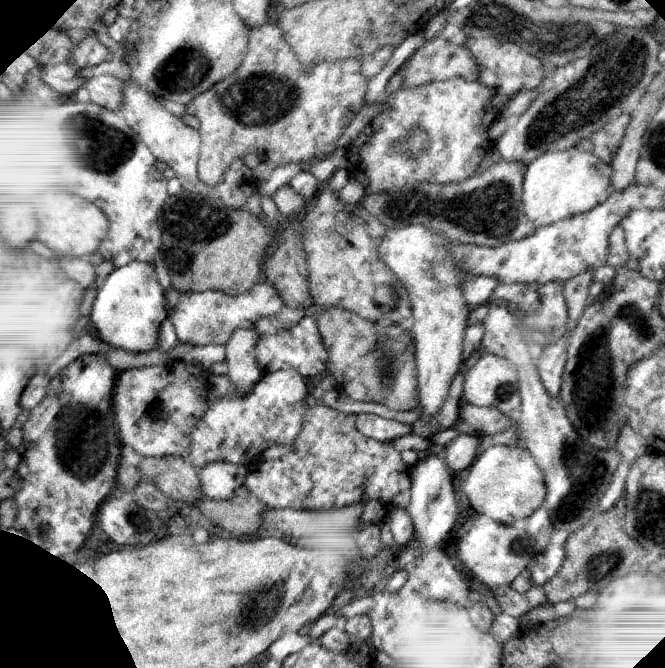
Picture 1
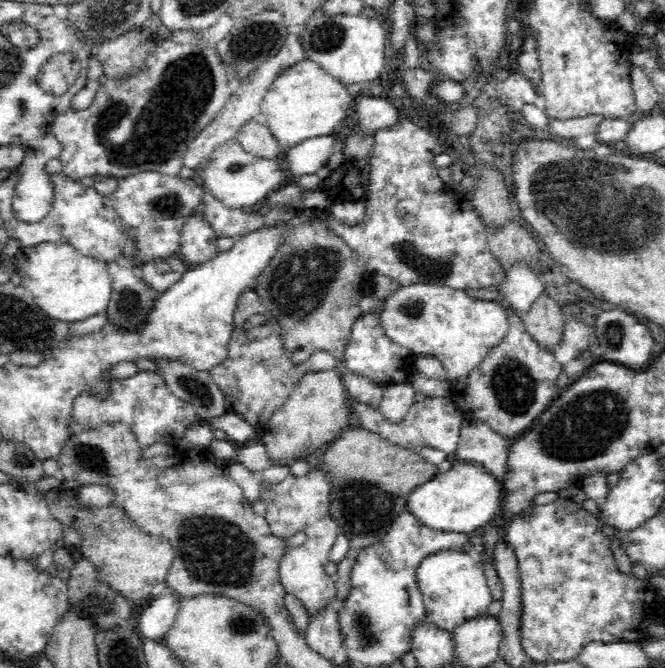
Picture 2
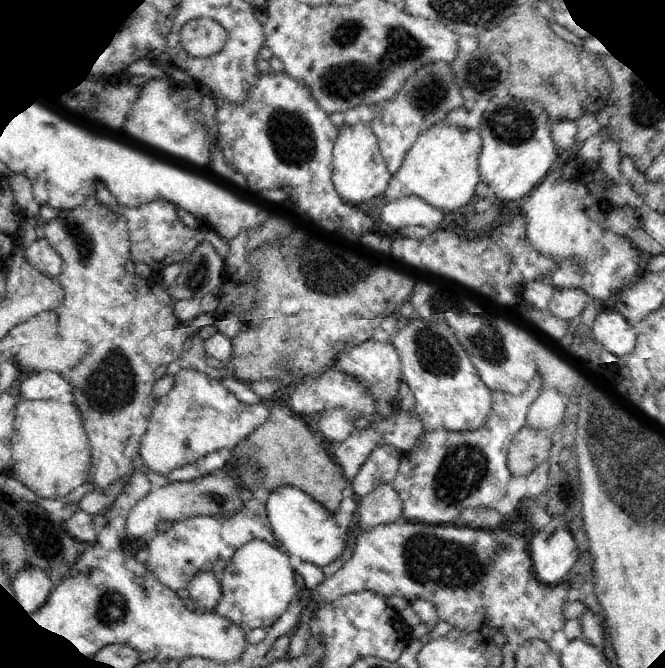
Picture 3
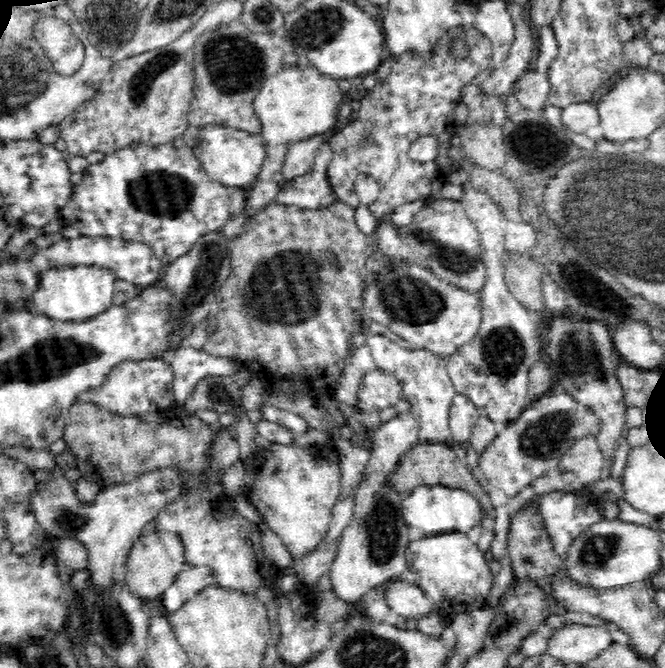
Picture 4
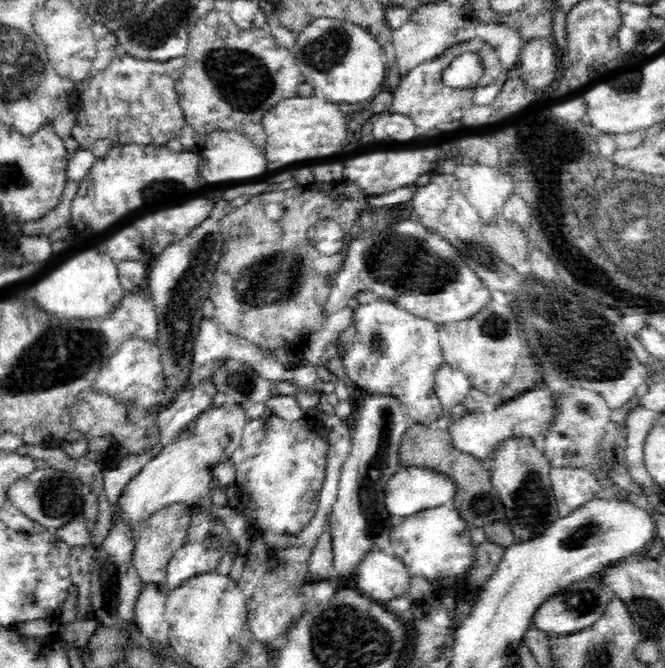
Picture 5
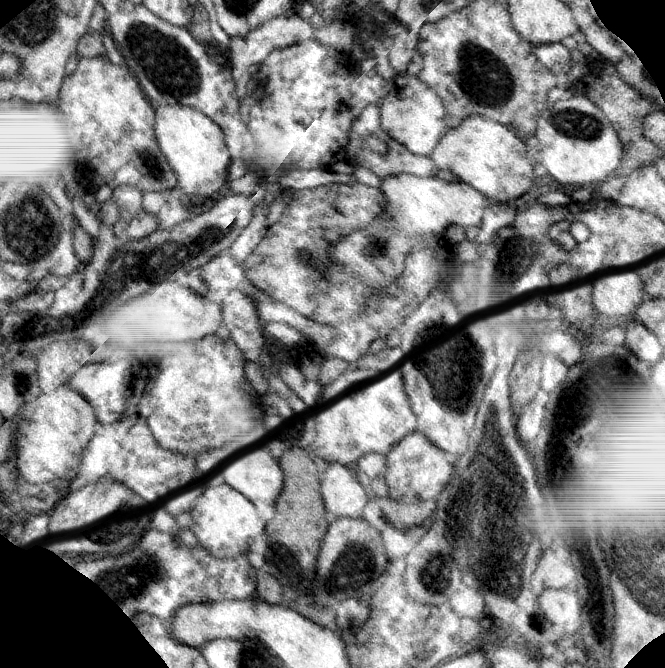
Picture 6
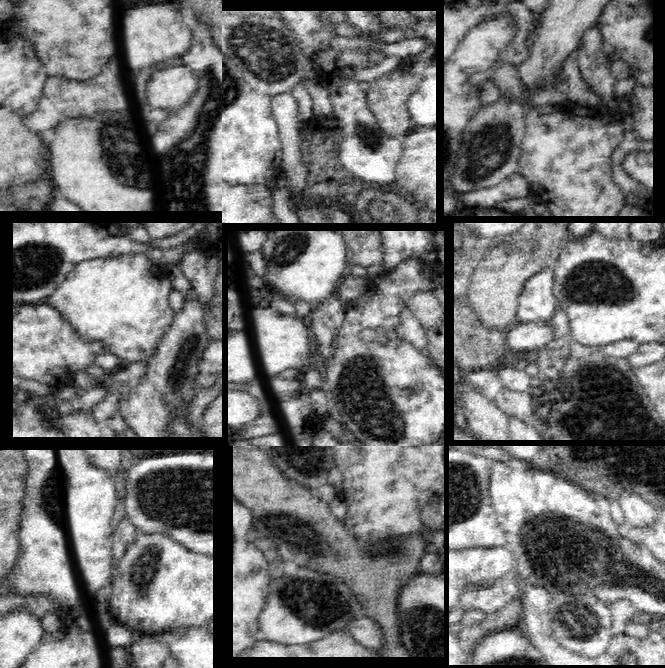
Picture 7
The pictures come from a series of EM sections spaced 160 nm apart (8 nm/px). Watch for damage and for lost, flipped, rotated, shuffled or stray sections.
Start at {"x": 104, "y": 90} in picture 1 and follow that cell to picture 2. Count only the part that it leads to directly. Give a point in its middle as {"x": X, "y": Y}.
{"x": 323, "y": 636}

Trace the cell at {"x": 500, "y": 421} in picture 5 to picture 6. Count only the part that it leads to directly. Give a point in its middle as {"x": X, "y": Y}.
{"x": 341, "y": 493}

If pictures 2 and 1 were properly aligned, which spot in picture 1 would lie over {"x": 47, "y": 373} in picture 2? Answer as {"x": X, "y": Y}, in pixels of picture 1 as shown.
{"x": 515, "y": 105}

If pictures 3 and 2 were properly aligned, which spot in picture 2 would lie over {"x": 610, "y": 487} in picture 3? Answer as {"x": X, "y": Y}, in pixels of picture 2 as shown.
{"x": 625, "y": 266}

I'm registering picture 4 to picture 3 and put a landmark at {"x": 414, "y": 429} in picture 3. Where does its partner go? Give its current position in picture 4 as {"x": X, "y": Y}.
{"x": 447, "y": 375}

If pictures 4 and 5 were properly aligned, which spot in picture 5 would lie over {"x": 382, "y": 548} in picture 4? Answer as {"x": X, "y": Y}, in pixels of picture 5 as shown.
{"x": 369, "y": 538}

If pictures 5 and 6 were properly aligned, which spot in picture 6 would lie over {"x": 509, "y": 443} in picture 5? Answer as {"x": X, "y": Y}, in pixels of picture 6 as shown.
{"x": 353, "y": 545}

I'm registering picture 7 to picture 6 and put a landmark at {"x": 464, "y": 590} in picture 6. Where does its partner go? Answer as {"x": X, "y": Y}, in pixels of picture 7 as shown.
{"x": 614, "y": 622}

